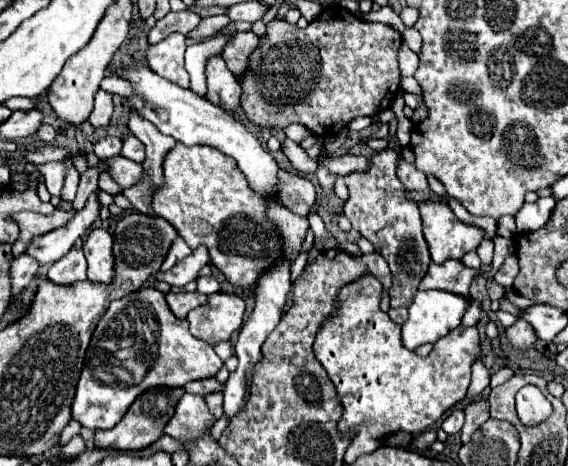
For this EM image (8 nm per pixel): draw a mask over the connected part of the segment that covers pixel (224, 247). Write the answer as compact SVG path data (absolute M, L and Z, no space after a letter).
M176 143L176 147L166 153L164 183L152 193L152 209L156 215L168 219L192 249L206 245L210 251L210 261L234 285L252 287L254 281L258 281L258 273L262 273L274 257L278 257L278 233L274 233L274 227L264 221L266 203L246 185L246 177L242 177L236 161L218 149L210 149L210 145L186 147Z

